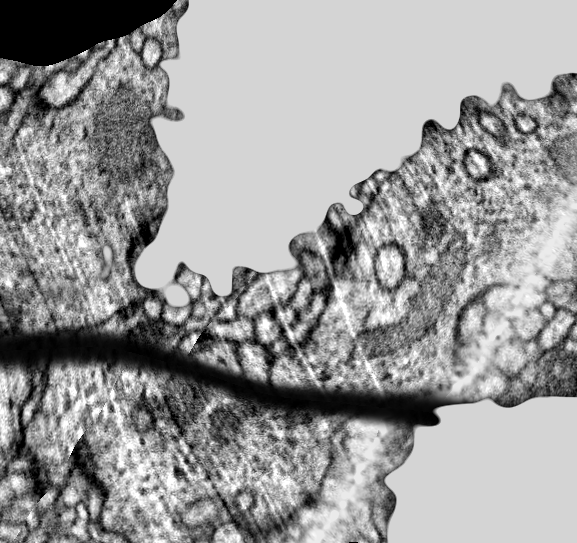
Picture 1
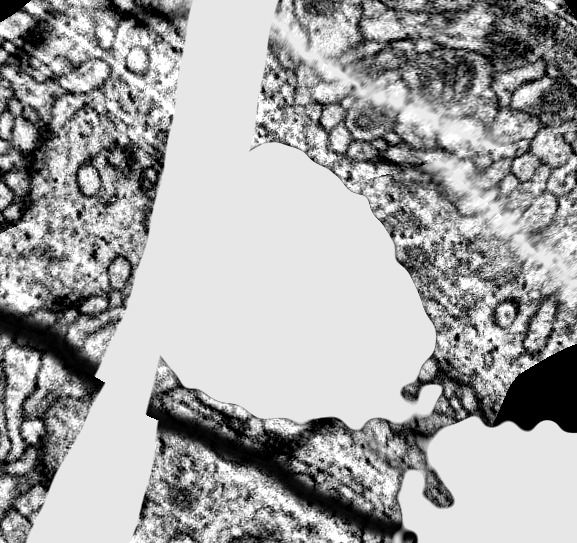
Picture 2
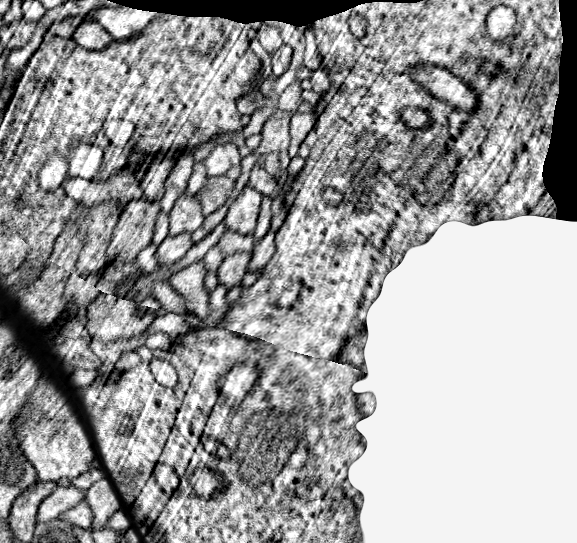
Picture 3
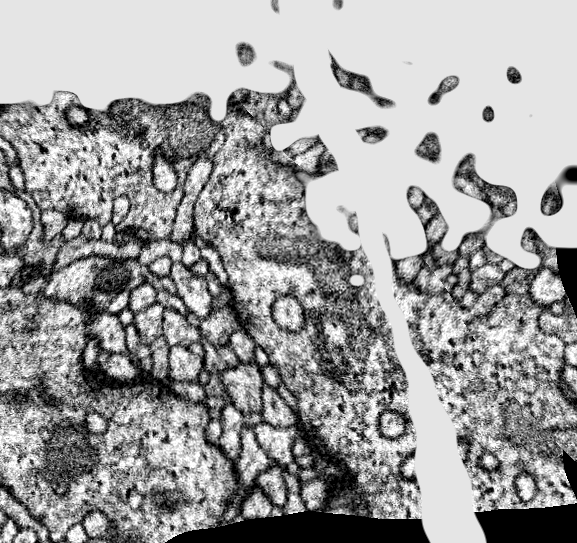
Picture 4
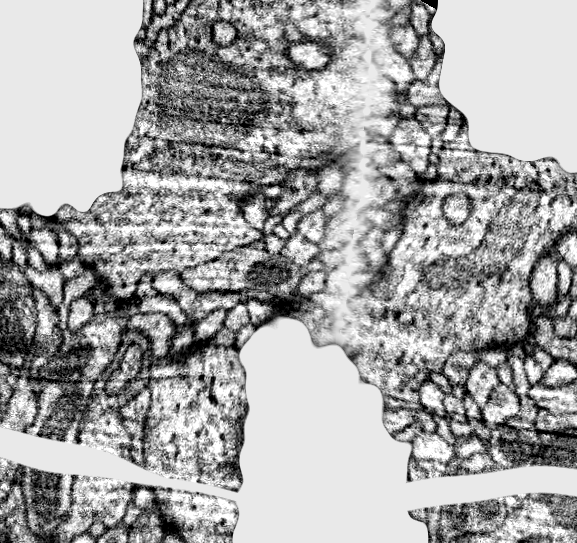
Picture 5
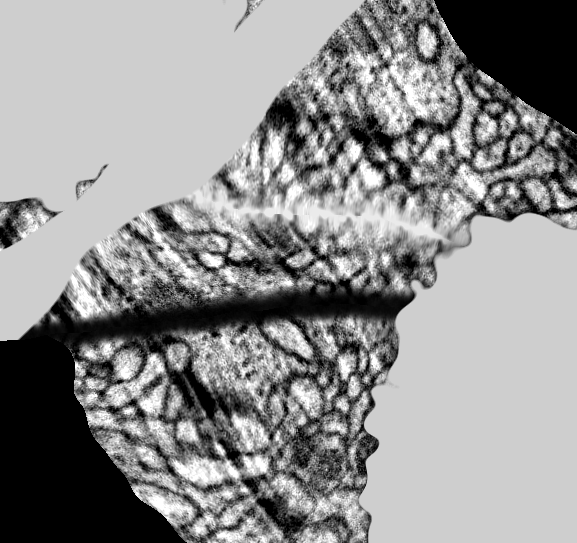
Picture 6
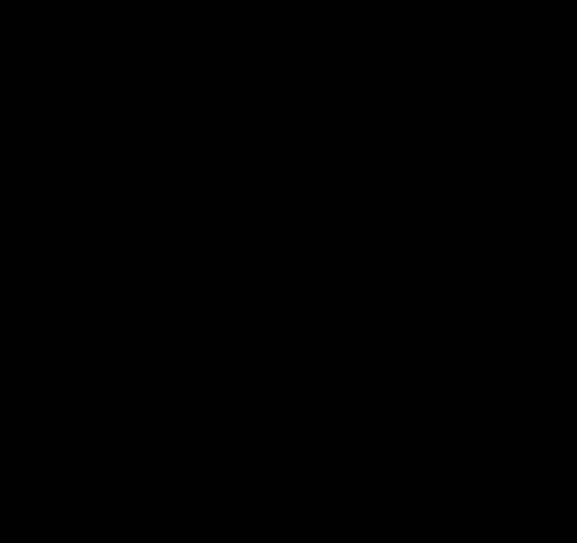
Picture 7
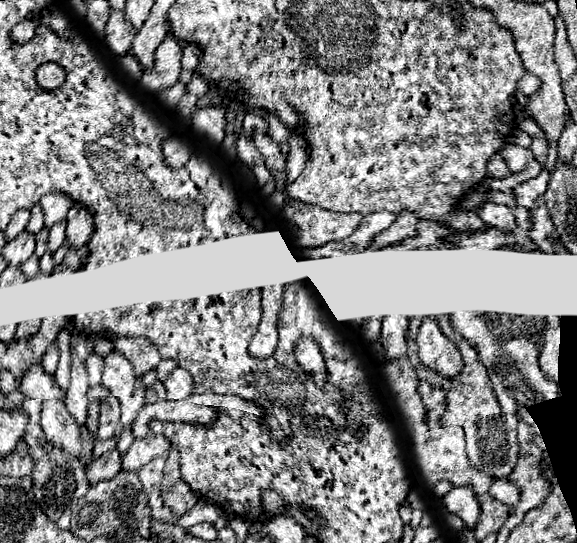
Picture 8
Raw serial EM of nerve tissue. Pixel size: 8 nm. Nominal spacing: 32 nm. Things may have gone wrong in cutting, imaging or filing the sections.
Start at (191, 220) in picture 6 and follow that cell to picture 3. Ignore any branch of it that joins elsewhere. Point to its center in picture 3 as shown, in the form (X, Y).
(130, 360)

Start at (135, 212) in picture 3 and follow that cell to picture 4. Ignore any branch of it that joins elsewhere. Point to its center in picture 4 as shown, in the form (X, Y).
(112, 337)

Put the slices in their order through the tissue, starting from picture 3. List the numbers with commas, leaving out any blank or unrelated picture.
3, 2, 4, 1, 8, 5, 6

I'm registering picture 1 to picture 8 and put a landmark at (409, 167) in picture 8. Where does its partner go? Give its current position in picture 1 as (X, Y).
(46, 277)

